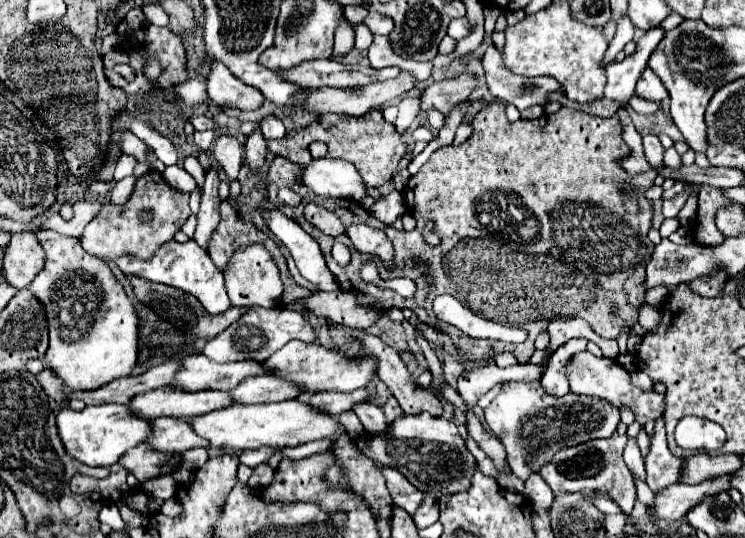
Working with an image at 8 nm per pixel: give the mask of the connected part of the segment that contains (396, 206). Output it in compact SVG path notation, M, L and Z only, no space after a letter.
M393 189L389 195L383 195L379 201L375 201L375 205L371 207L371 215L379 221L383 221L385 225L393 225L393 221L407 211L407 203L403 199L403 193Z

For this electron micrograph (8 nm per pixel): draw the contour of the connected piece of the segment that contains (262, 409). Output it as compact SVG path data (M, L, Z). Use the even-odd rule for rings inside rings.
M287 399L279 403L263 403L263 405L239 405L231 403L223 409L215 409L207 415L199 415L193 419L187 419L191 423L193 431L209 441L209 449L217 451L245 451L245 449L259 449L263 445L267 447L295 447L307 441L329 437L339 429L339 423L309 407L307 403L301 403L297 399Z

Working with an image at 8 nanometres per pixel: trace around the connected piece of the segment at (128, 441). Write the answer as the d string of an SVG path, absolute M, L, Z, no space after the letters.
M87 405L83 411L61 407L57 413L57 431L65 451L73 459L91 467L111 467L125 451L137 447L149 435L149 421L133 417L125 405Z

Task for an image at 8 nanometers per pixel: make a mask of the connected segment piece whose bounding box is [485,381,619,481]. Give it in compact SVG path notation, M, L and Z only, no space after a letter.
M509 381L503 383L499 395L491 401L491 405L485 409L485 423L487 429L493 431L495 437L501 439L501 443L507 449L507 461L513 469L513 473L517 477L521 477L523 481L531 475L537 473L541 465L545 465L555 451L559 451L561 447L571 447L571 445L579 445L591 439L599 439L599 437L611 437L619 425L619 409L603 399L595 399L595 397L587 397L587 395L575 395L575 393L567 393L565 397L551 397L545 393L545 389L541 387L539 381L531 381L531 383L517 383L517 381Z

